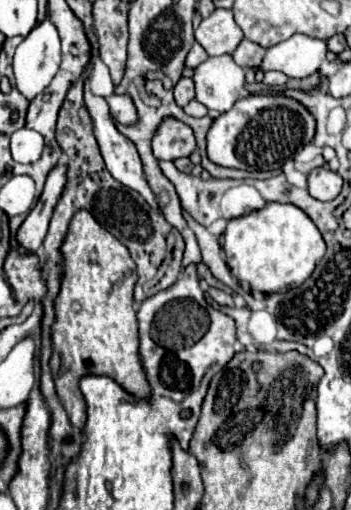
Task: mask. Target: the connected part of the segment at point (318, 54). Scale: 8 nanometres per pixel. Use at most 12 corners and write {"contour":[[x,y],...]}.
{"contour":[[307,34],[269,48],[257,70],[305,78],[319,70],[325,40]]}

